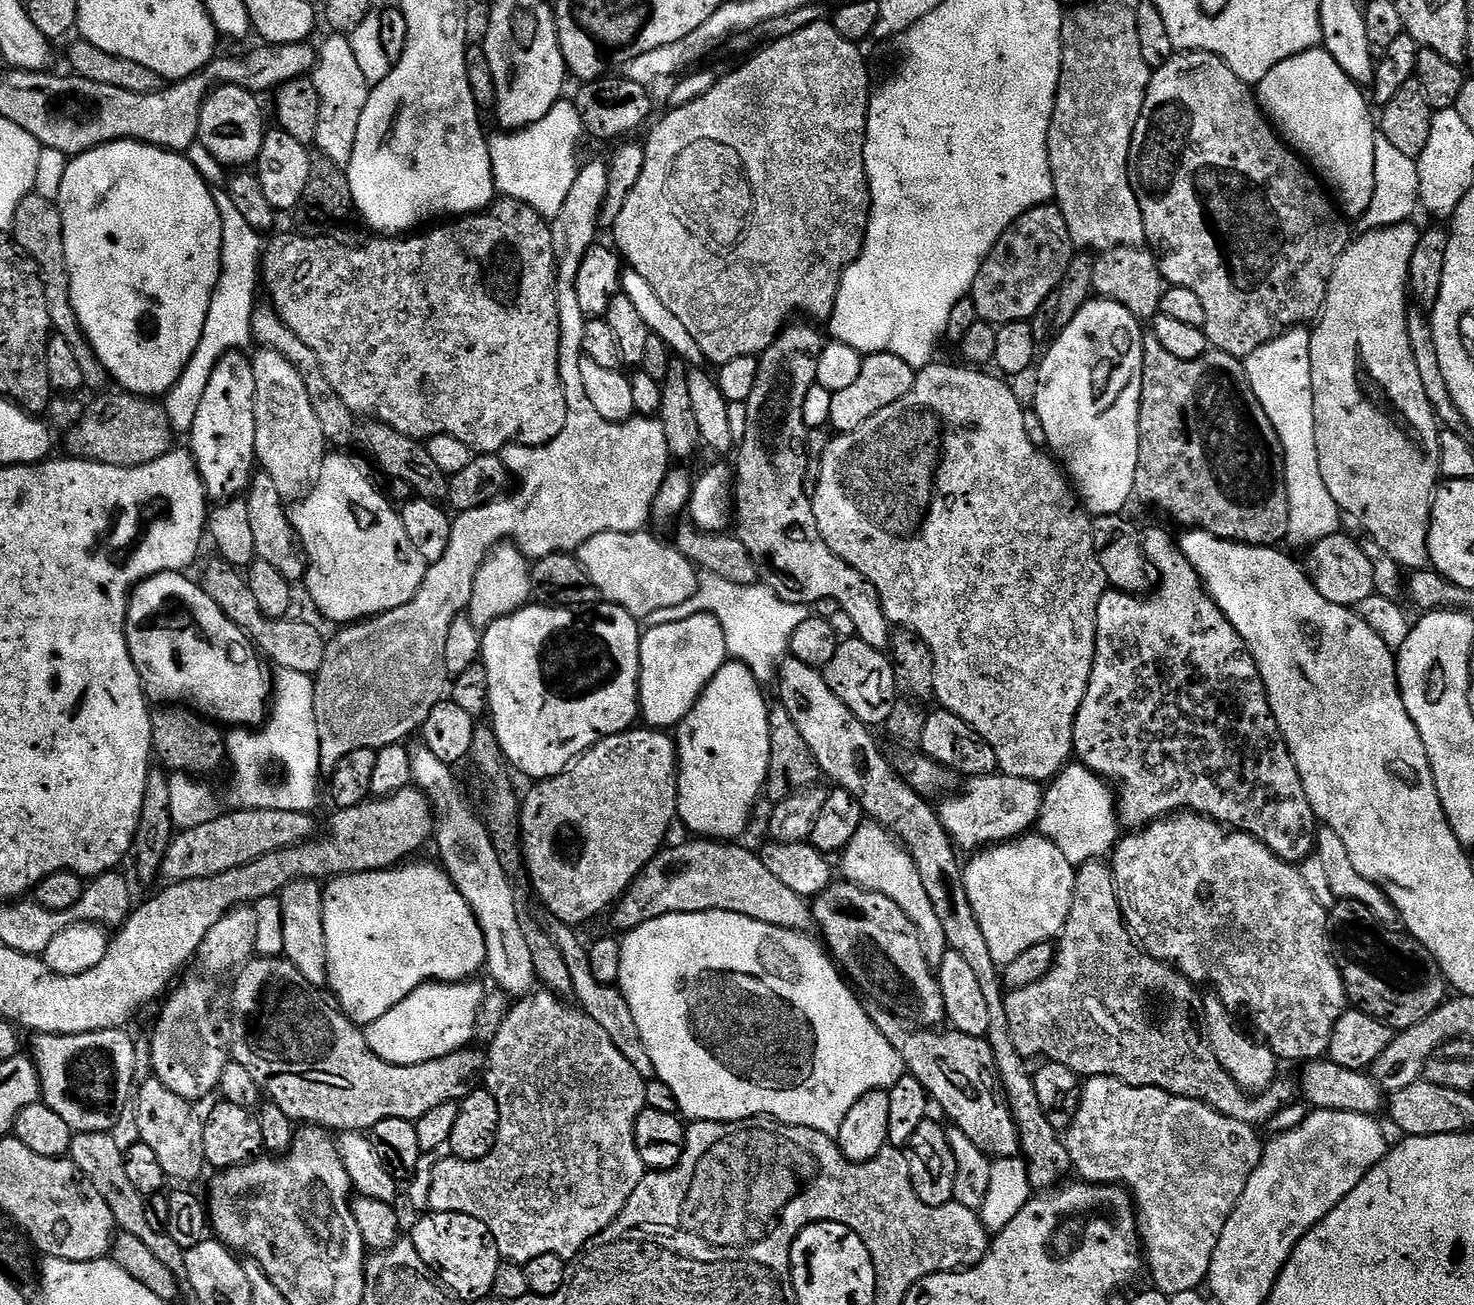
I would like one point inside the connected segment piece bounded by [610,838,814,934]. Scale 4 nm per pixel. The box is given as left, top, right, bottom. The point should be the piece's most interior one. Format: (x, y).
(707, 876)

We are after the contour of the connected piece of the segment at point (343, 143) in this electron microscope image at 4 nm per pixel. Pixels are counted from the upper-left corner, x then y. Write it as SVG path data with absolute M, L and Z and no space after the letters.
M332 34L329 37L323 46L319 47L316 69L312 73L312 81L319 94L315 147L336 165L346 168L353 157L359 119L362 118L371 89L358 65L349 39L342 34Z

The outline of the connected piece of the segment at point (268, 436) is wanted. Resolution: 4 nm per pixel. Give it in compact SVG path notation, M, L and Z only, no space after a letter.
M260 348L257 353L251 357L256 458L259 467L274 478L274 486L284 501L296 502L305 495L326 455L322 422L318 422L318 414L314 414L314 402L310 402L304 375L273 348Z

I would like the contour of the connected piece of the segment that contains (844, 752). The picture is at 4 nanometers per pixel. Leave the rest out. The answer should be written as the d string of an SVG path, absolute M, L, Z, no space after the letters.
M791 658L779 662L778 683L780 682L779 707L794 718L794 726L798 726L798 734L810 746L810 754L814 754L816 764L825 777L829 776L835 787L846 790L858 802L865 817L875 820L883 828L887 828L911 853L918 866L918 874L922 874L922 886L930 898L938 918L942 922L942 930L946 934L949 949L966 961L975 976L978 987L986 1001L989 1011L989 1025L985 1039L991 1046L1000 1082L1008 1096L1020 1132L1021 1151L1028 1165L1029 1182L1036 1190L1050 1190L1057 1187L1071 1169L1071 1160L1067 1145L1060 1139L1052 1126L1053 1121L1045 1114L1038 1102L1032 1080L1031 1069L1027 1068L1025 1057L1014 1049L1010 1039L1009 1019L1006 1016L1006 989L1002 983L1001 969L990 958L990 948L982 938L982 930L966 898L962 860L959 860L946 829L940 822L935 807L925 797L920 796L909 786L899 771L886 757L880 753L876 740L872 737L873 729L864 724L850 710L846 710L846 702L830 690L824 681L824 673L819 668L806 666Z

